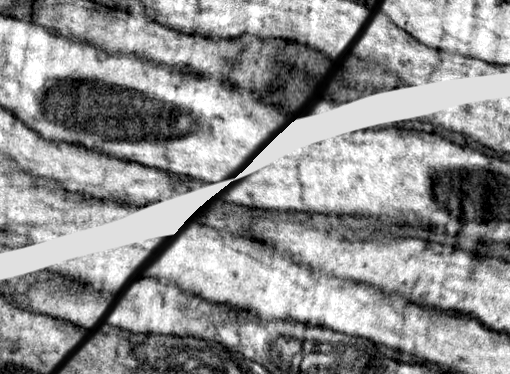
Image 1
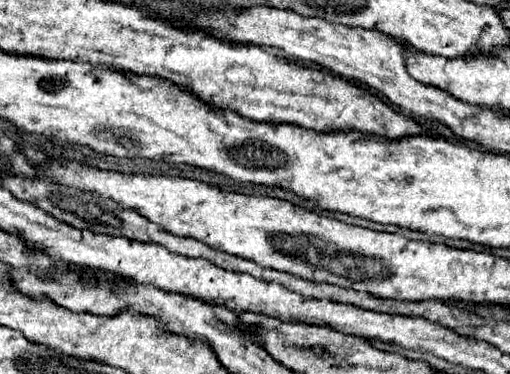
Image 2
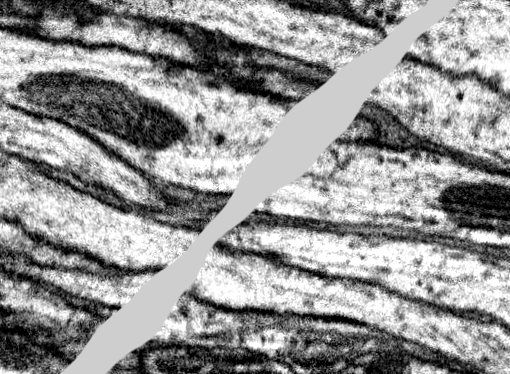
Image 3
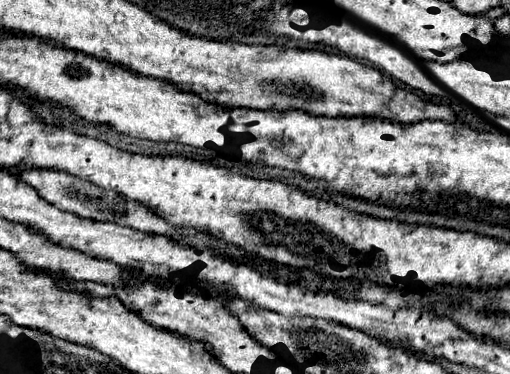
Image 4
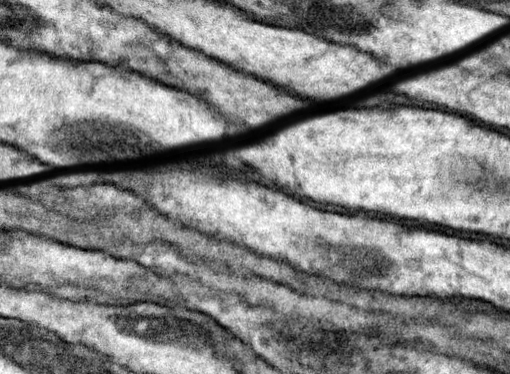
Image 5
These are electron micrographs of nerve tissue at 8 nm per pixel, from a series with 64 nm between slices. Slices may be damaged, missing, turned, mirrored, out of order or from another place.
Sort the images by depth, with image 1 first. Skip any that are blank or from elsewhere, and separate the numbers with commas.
1, 3, 5, 2, 4

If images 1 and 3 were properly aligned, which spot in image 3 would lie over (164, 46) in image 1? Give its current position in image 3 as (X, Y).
(135, 37)

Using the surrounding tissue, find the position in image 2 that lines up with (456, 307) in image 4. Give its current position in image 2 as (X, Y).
(452, 314)

